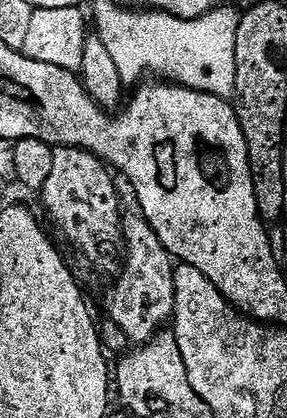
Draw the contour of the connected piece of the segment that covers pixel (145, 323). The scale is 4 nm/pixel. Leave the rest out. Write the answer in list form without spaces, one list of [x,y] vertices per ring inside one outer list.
[[[142,214],[123,215],[123,247],[125,258],[118,272],[119,280],[107,295],[106,314],[121,325],[125,337],[135,345],[148,343],[172,322],[175,314],[175,269],[171,254],[161,245],[161,237],[153,233]]]

